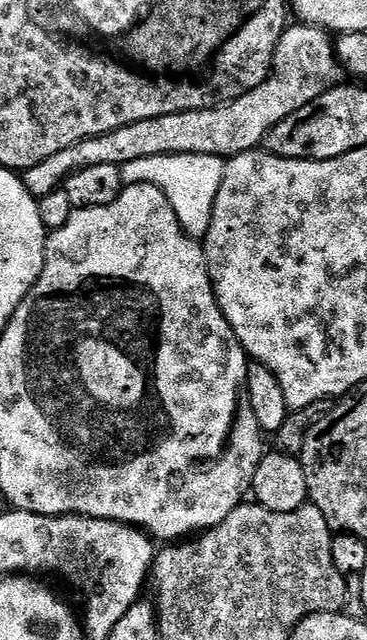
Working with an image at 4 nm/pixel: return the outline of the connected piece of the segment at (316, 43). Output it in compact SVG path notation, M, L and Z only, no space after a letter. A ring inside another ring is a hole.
M305 24L287 25L276 44L276 52L270 61L266 79L236 100L222 106L203 110L172 112L172 116L152 116L152 120L140 120L136 124L124 124L112 132L104 132L95 138L85 138L56 156L48 156L41 164L21 171L22 183L34 198L48 196L59 189L68 176L92 164L116 164L127 166L141 158L168 156L169 154L199 154L229 160L263 145L272 128L280 120L288 120L292 112L300 112L312 100L316 100L339 81L340 63L336 42L329 30Z

